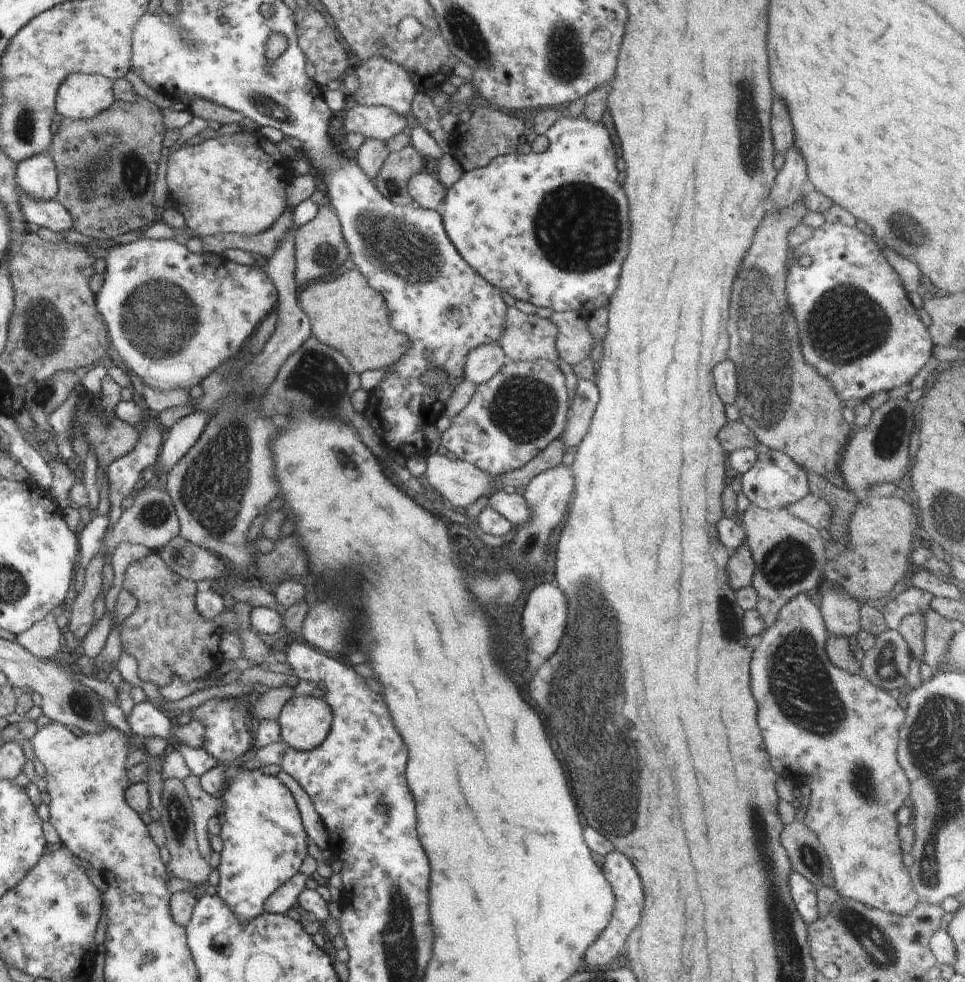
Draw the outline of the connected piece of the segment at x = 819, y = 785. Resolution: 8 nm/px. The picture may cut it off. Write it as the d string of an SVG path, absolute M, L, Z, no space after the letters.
M798 595L790 599L778 613L776 620L762 632L754 645L752 657L752 696L758 704L758 726L764 738L764 746L770 756L770 766L778 770L778 777L790 779L795 785L808 784L811 795L810 804L806 806L806 814L803 823L816 833L822 848L825 850L831 871L834 877L834 895L837 898L846 897L864 903L866 906L874 907L889 913L905 915L909 913L913 906L919 903L918 893L914 890L909 868L902 864L903 850L900 846L898 836L899 823L896 822L896 812L904 804L904 800L909 797L910 785L902 768L898 766L896 744L898 744L899 730L905 719L905 710L898 705L897 695L884 689L875 687L864 676L853 675L848 671L839 669L833 665L828 658L825 646L829 632L827 631L821 610L815 597Z

